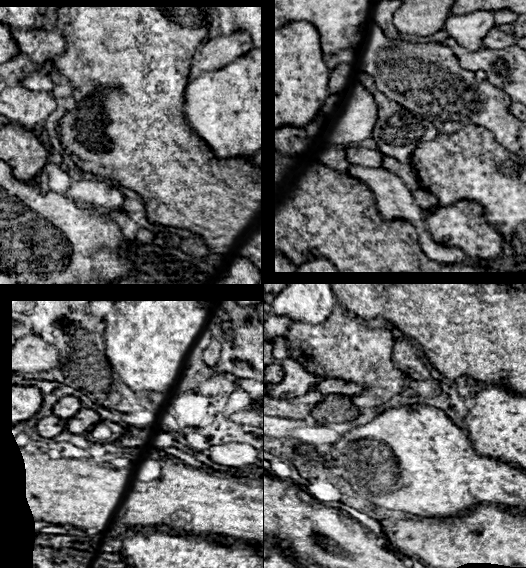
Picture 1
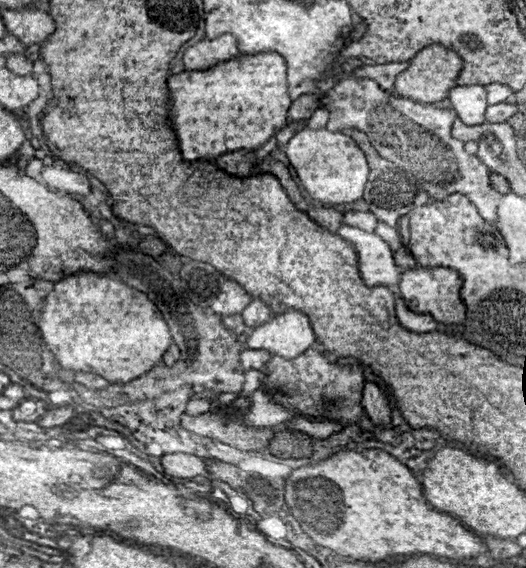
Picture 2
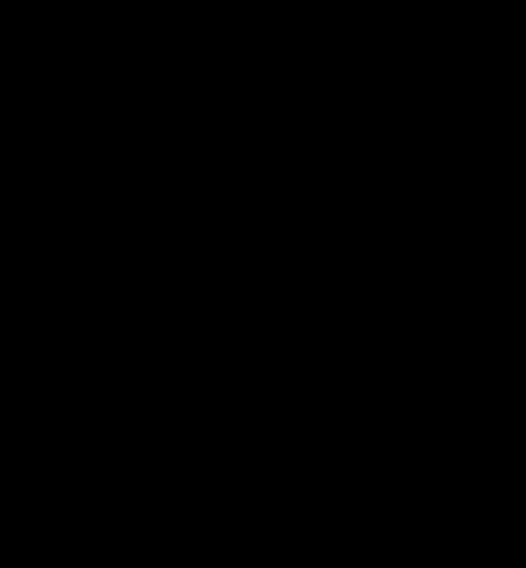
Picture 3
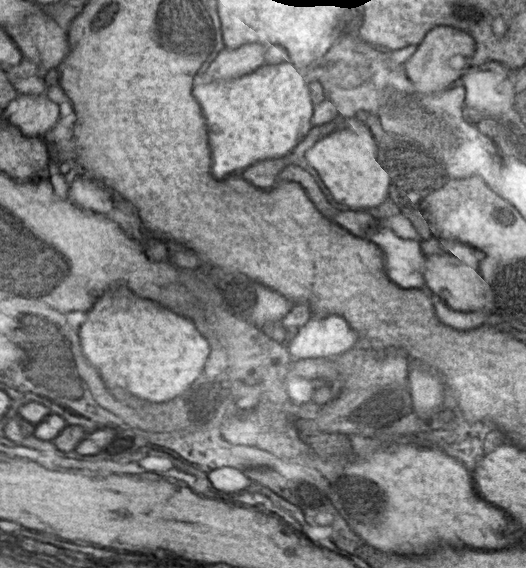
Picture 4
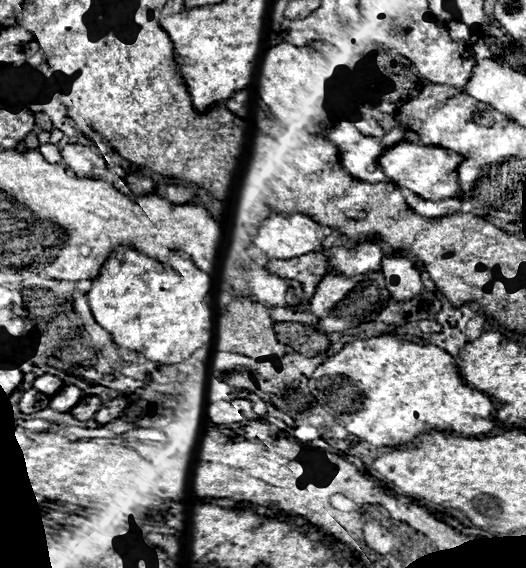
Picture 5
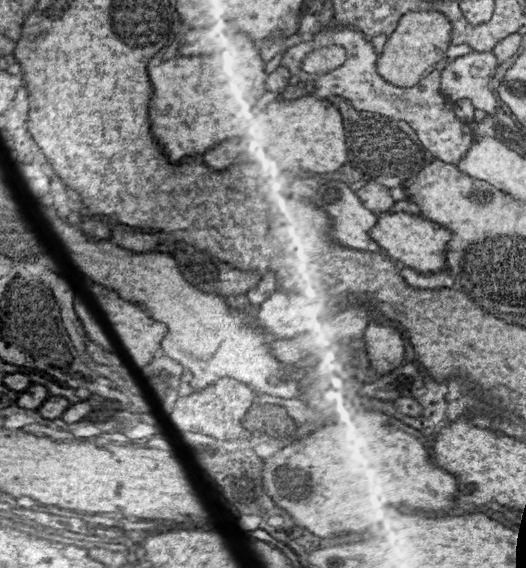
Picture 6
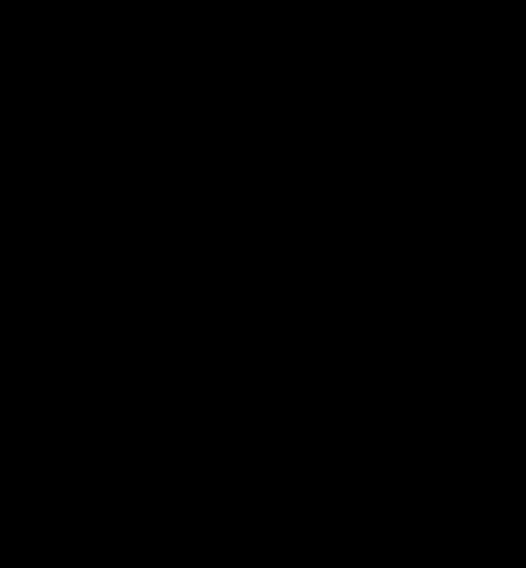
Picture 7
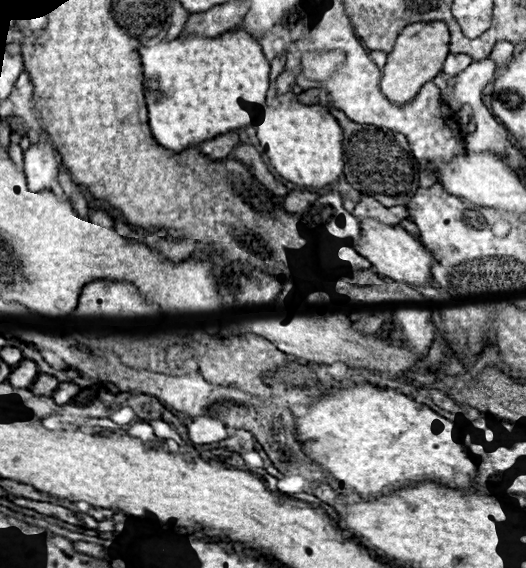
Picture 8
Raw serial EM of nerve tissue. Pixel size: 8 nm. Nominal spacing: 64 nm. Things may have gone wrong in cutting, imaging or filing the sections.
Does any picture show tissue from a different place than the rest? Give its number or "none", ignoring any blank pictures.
none

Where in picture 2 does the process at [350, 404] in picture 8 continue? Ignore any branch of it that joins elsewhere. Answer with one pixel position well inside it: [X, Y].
[363, 504]

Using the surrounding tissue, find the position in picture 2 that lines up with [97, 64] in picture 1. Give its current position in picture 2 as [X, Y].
[82, 57]

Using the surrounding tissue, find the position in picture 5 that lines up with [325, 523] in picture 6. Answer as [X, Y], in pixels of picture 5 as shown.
[374, 428]

